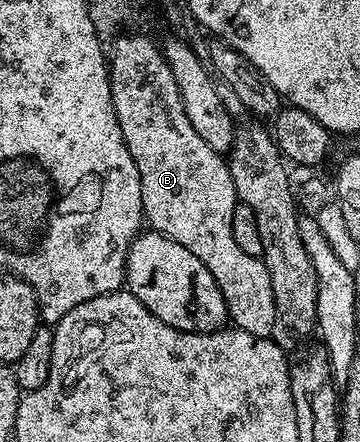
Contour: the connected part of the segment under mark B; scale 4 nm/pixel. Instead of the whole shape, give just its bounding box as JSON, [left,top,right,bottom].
[110,35,278,339]

